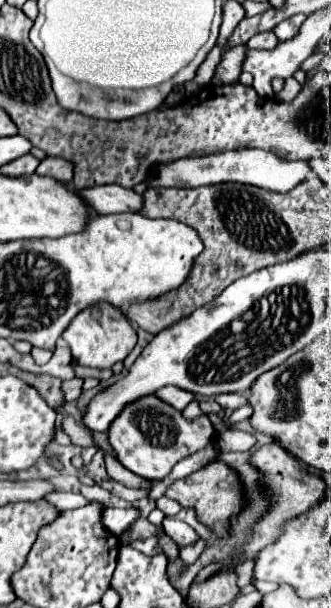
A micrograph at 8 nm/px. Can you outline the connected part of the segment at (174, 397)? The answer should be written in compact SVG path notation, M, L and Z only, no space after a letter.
M174 385L172 387L162 387L156 391L156 395L162 399L162 401L168 401L172 407L176 407L178 411L182 411L196 395L194 393L188 393L184 389L176 389Z

